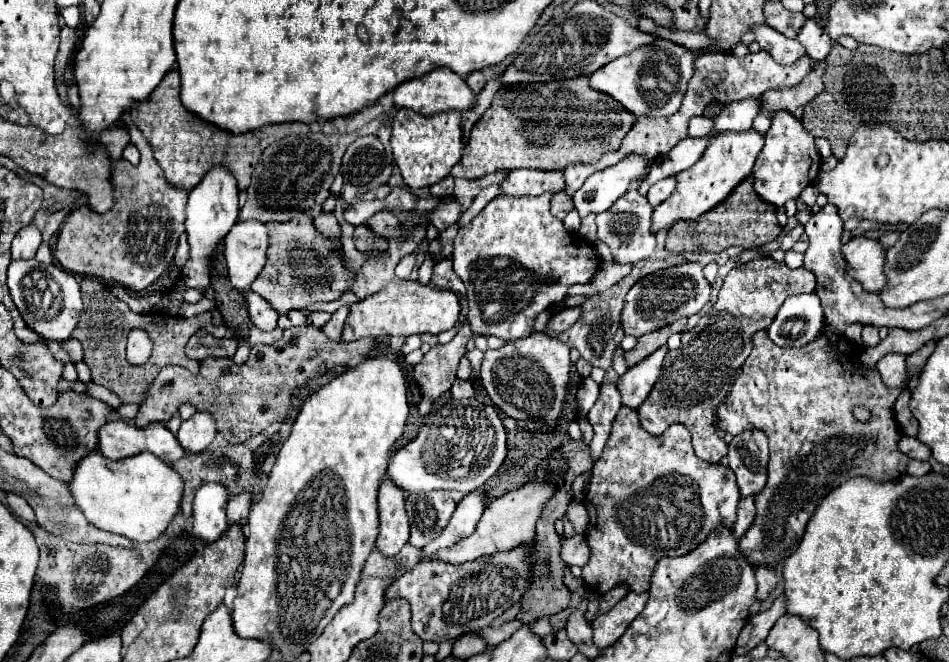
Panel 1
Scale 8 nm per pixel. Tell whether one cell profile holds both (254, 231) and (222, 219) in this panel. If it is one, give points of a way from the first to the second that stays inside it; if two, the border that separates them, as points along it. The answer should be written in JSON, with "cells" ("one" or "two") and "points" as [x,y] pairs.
{"cells":"two","points":[[222,246],[226,234],[228,234],[230,228],[232,228],[232,226],[234,226],[234,224],[237,221]]}

